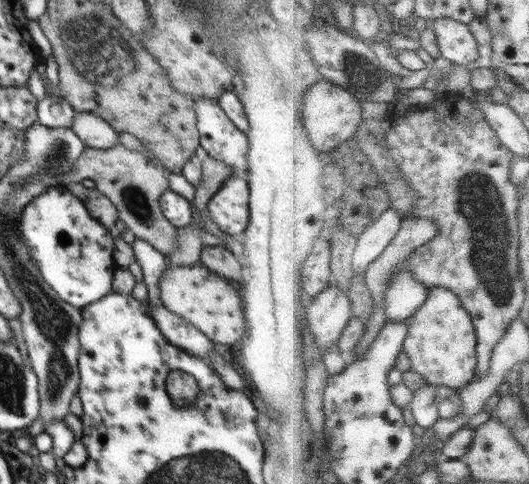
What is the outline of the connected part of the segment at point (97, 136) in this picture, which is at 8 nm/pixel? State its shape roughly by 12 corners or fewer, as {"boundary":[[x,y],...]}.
{"boundary":[[77,112],[70,127],[85,147],[106,150],[119,143],[101,116]]}

